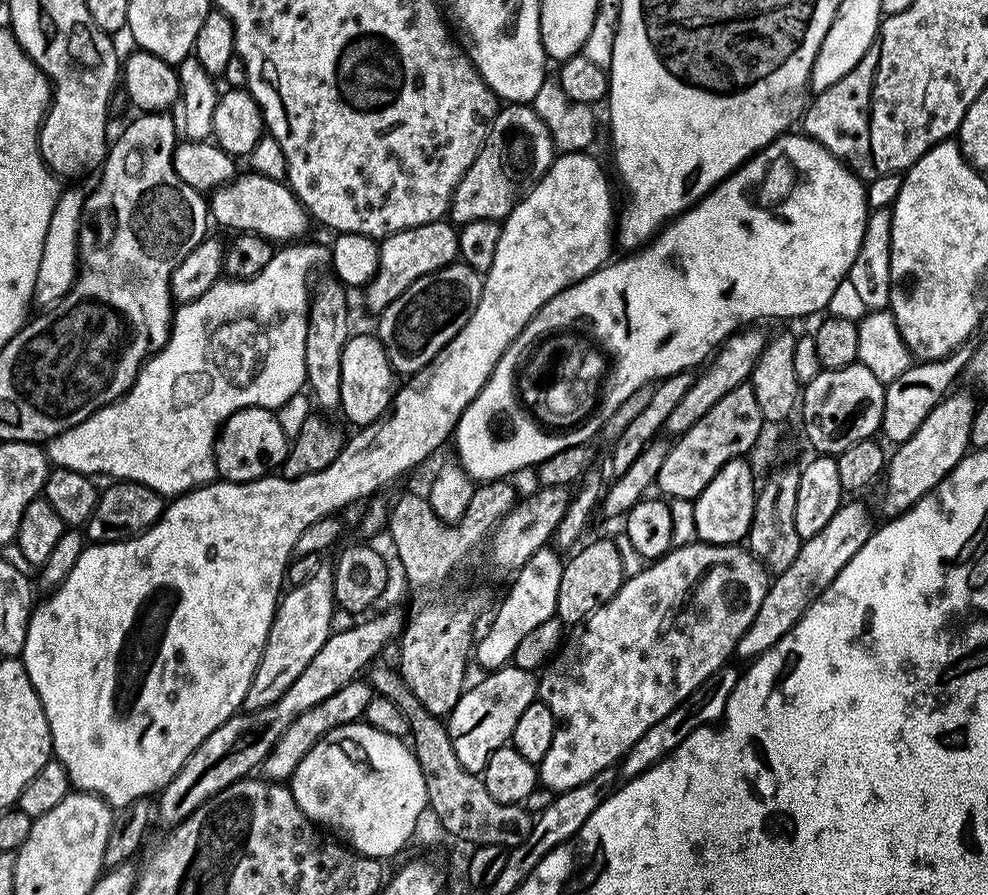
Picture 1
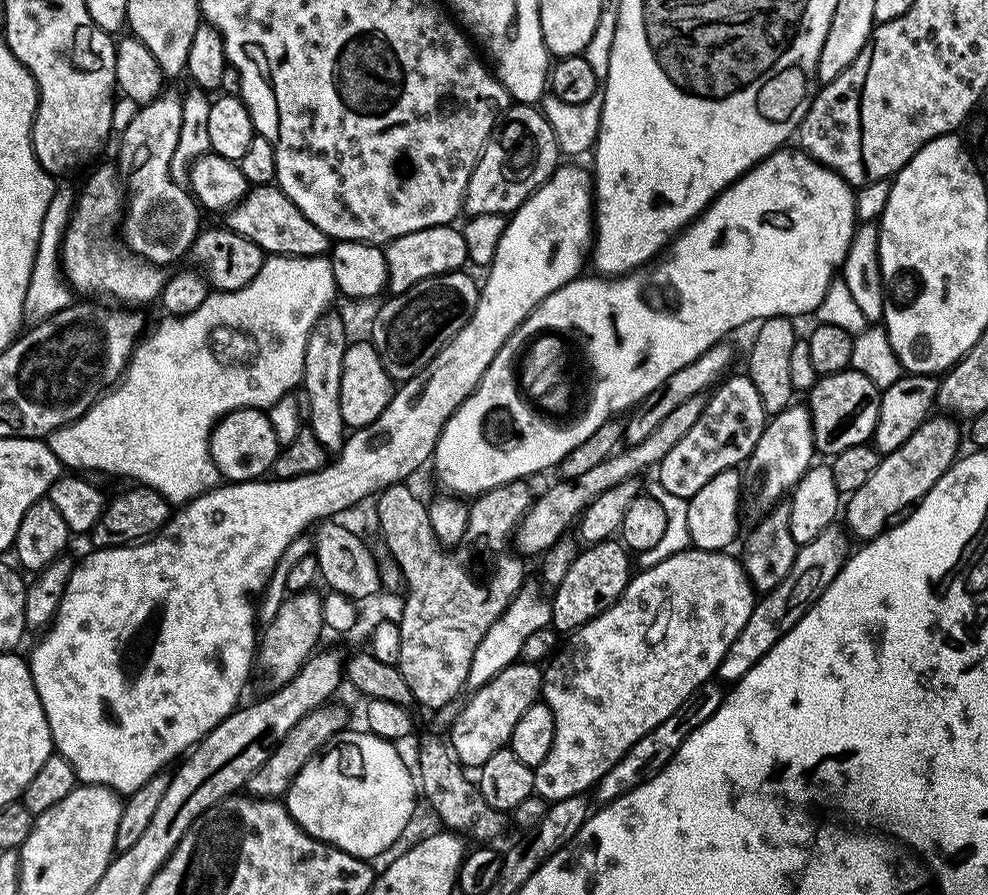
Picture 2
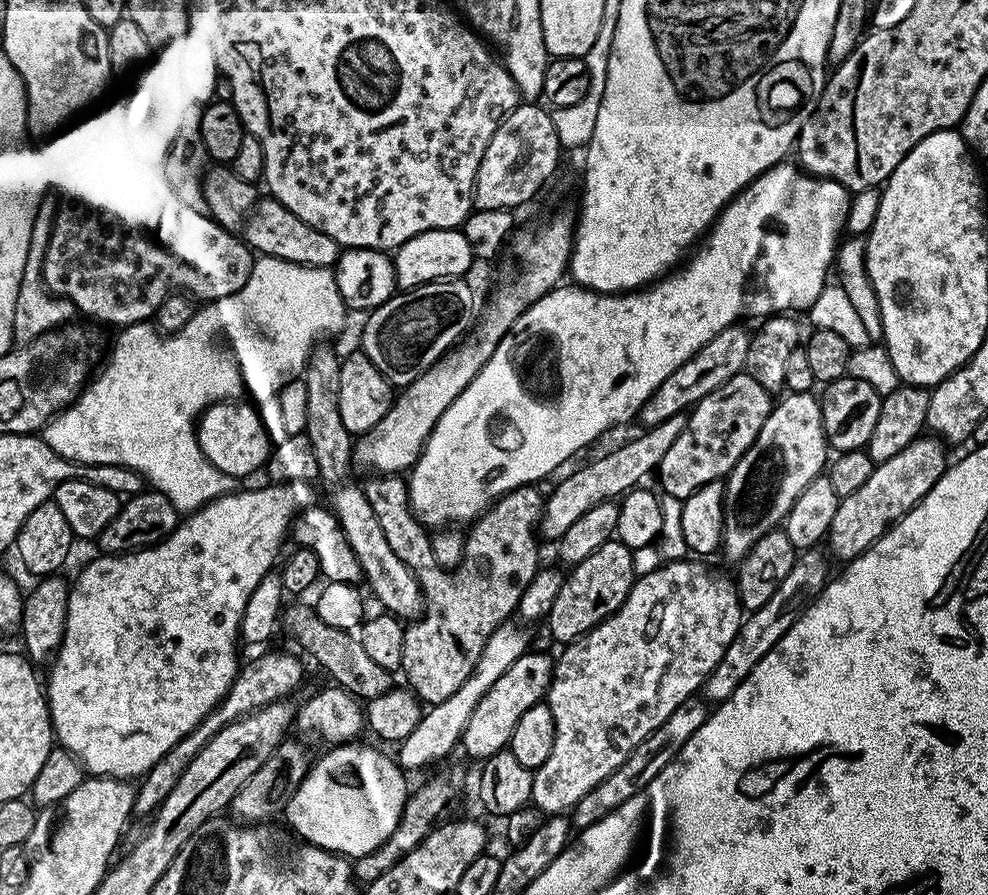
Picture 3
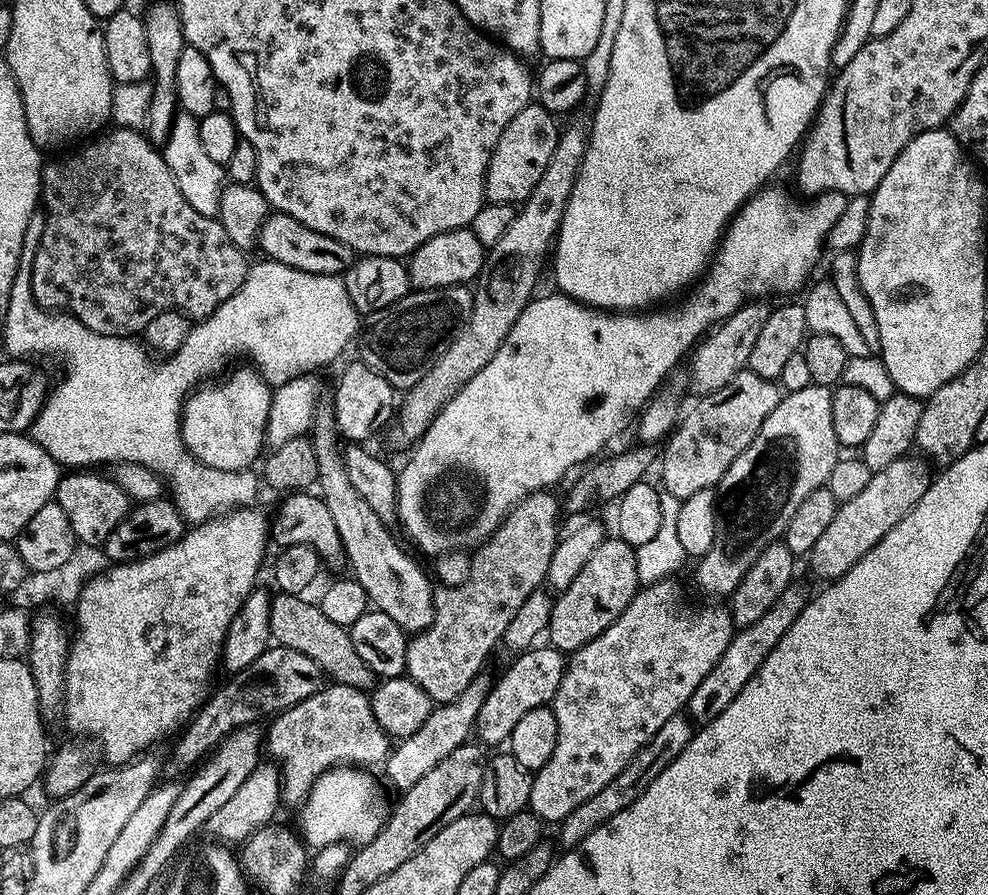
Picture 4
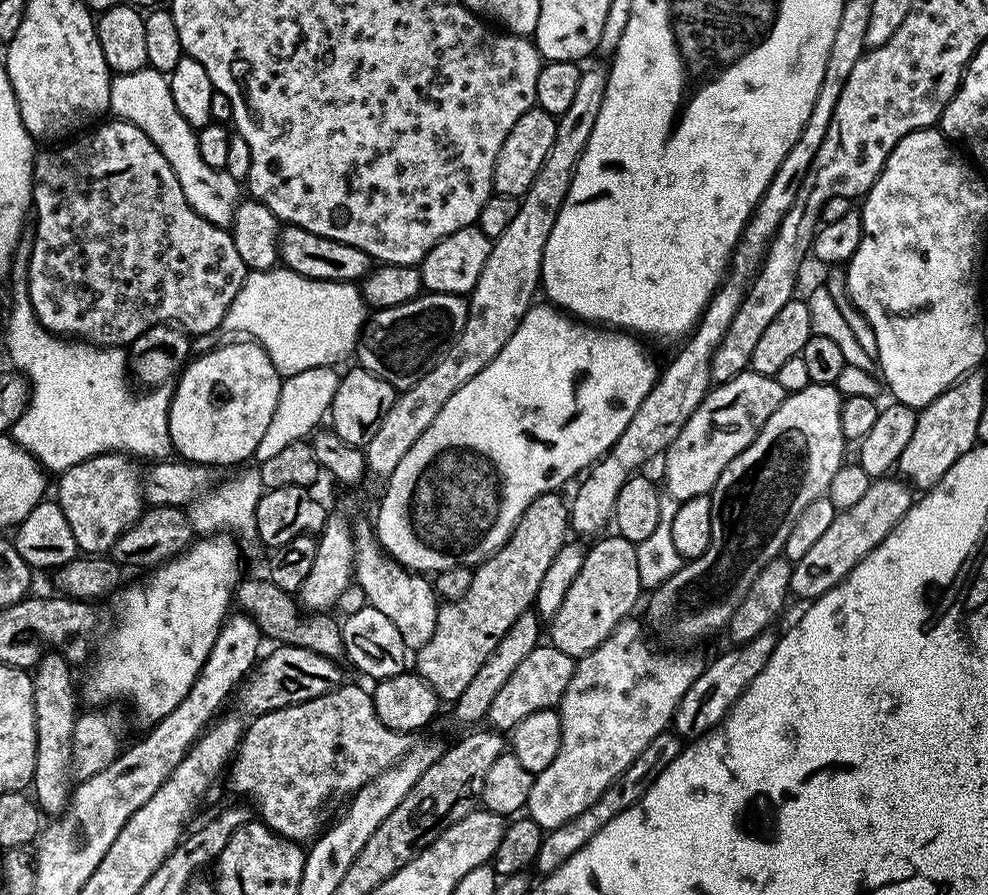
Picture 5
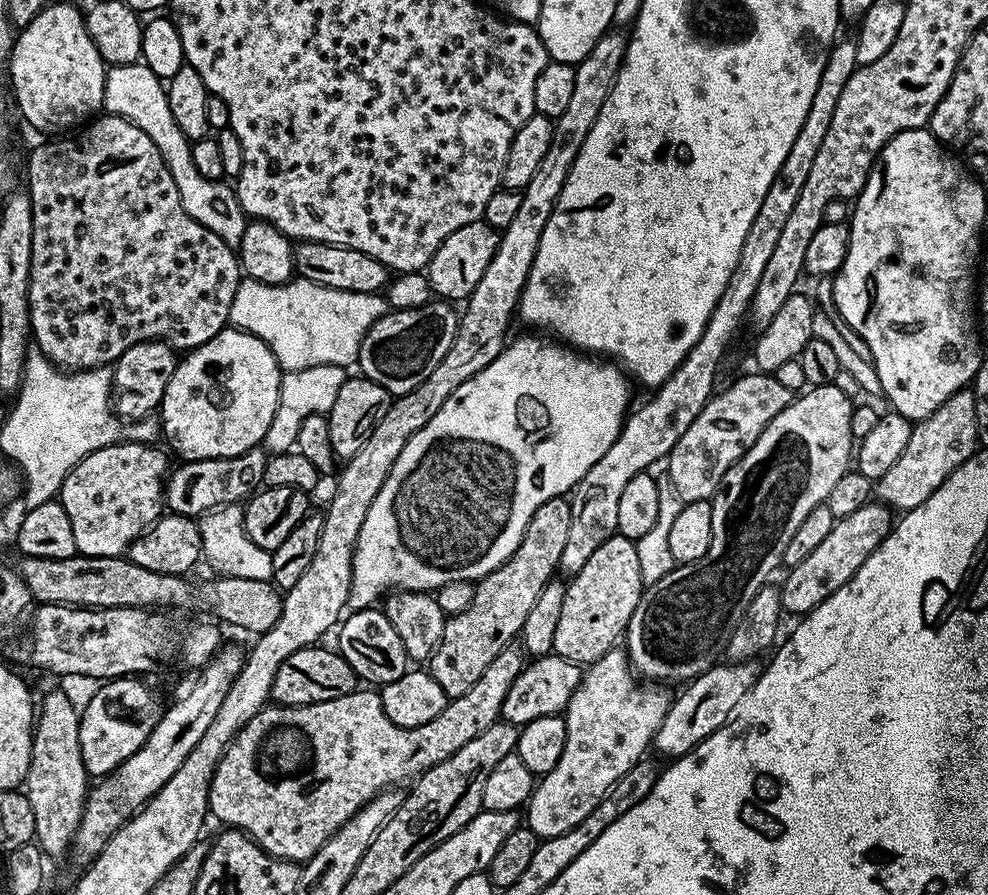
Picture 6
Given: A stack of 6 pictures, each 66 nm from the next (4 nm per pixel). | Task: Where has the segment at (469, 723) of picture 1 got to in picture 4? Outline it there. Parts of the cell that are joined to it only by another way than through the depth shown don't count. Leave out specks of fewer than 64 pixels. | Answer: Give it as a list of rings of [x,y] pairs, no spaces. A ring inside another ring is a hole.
[[[533,646],[527,652],[519,653],[513,659],[516,661],[500,677],[495,677],[494,683],[487,692],[485,702],[483,702],[476,718],[474,732],[477,737],[480,735],[478,740],[481,745],[503,745],[511,736],[514,726],[518,726],[519,720],[527,712],[551,705],[554,694],[562,682],[566,656],[565,653],[554,647],[540,647]]]

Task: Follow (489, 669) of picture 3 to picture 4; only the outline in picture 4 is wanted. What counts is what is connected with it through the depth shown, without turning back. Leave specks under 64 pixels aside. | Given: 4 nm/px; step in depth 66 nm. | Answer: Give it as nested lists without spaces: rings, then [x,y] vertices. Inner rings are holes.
[[[481,672],[471,680],[466,690],[456,700],[435,707],[430,717],[426,718],[426,722],[422,722],[422,726],[414,730],[414,734],[403,737],[397,743],[400,745],[397,748],[395,745],[389,751],[383,768],[385,767],[384,772],[388,775],[389,782],[397,790],[414,786],[414,782],[418,782],[418,778],[424,777],[425,774],[430,774],[430,770],[434,770],[434,766],[438,766],[438,762],[442,762],[446,754],[458,750],[458,746],[465,744],[473,735],[478,711],[481,710],[486,694],[493,683],[493,679],[487,677],[487,673]]]

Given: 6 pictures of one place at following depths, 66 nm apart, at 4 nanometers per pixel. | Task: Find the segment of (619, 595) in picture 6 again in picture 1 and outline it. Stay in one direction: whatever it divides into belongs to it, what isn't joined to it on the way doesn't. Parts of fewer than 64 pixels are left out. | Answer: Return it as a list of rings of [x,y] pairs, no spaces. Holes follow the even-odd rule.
[[[615,539],[590,540],[583,546],[577,547],[569,555],[573,555],[572,557],[567,557],[562,570],[555,617],[564,626],[583,624],[590,614],[594,614],[594,610],[598,610],[603,604],[610,602],[610,598],[614,598],[614,594],[618,594],[618,590],[625,582],[622,554],[618,552]]]

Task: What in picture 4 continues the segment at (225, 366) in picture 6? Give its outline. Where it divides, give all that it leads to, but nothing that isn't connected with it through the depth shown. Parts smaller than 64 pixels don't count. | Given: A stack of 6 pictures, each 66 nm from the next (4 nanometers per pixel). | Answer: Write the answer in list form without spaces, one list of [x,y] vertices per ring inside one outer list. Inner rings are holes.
[[[247,367],[248,368],[234,369],[233,372],[225,378],[225,380],[217,379],[215,382],[212,382],[217,382],[217,384],[212,384],[209,388],[204,388],[205,386],[197,387],[195,391],[189,395],[188,399],[184,401],[182,415],[180,418],[180,433],[184,435],[184,444],[190,450],[190,454],[194,454],[198,460],[201,460],[201,462],[207,466],[207,468],[217,468],[223,472],[243,472],[251,469],[253,467],[252,463],[254,463],[256,459],[257,463],[257,461],[261,459],[262,453],[265,451],[266,437],[264,431],[268,425],[268,415],[270,414],[270,402],[272,401],[273,389],[266,383],[266,381],[264,381],[264,377],[256,371],[255,367]]]

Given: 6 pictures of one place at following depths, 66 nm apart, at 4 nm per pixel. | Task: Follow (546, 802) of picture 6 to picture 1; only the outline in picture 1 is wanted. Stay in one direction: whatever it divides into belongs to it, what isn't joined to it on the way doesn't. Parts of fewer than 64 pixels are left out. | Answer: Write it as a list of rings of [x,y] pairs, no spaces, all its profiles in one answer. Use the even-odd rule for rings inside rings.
[[[703,542],[673,547],[660,559],[653,560],[644,566],[634,577],[625,579],[618,594],[614,594],[614,598],[610,598],[610,602],[606,602],[598,610],[594,610],[594,614],[590,614],[583,624],[573,627],[567,633],[566,642],[560,645],[555,655],[547,661],[546,667],[539,673],[539,703],[547,706],[556,719],[556,733],[538,765],[539,783],[543,787],[545,784],[552,792],[568,792],[571,788],[576,788],[579,784],[594,779],[599,772],[606,771],[616,759],[617,763],[636,745],[636,740],[642,738],[642,734],[646,734],[646,730],[650,730],[650,726],[657,724],[663,716],[669,716],[691,692],[696,691],[702,682],[706,682],[706,678],[710,678],[729,663],[728,655],[731,657],[735,653],[738,638],[742,638],[744,631],[750,626],[750,622],[754,622],[754,614],[758,614],[758,606],[762,606],[762,598],[766,598],[769,583],[768,569],[748,551],[747,547],[740,544],[706,544]]]

